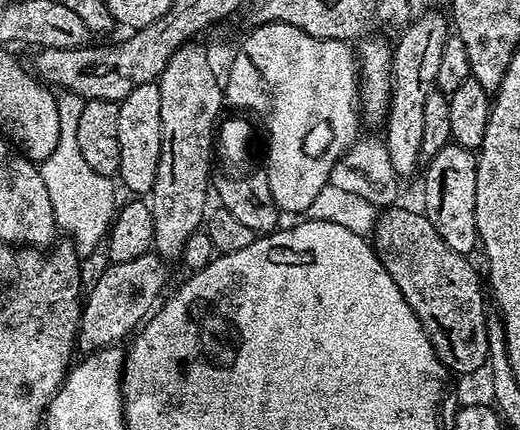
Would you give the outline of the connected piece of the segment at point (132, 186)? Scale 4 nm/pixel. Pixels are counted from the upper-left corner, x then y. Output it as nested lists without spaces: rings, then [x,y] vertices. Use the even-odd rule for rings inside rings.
[[[157,82],[145,83],[128,97],[124,97],[118,104],[120,122],[118,122],[118,135],[120,136],[120,165],[117,178],[134,197],[146,197],[151,194],[156,185],[156,169],[160,166],[160,89]]]

